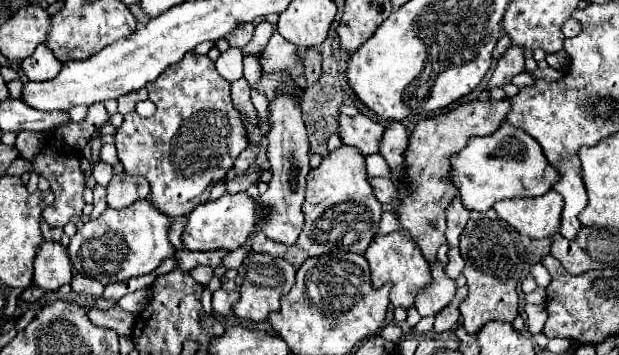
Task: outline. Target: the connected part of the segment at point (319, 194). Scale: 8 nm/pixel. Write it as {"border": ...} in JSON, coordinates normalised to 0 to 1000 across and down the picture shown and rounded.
{"border":[[[549,411],[533,428],[520,462],[498,490],[494,518],[494,563],[488,575],[491,597],[491,642],[485,654],[481,682],[472,693],[439,682],[426,654],[407,659],[401,687],[414,715],[436,715],[439,727],[456,727],[481,755],[491,732],[520,715],[553,715],[575,710],[585,715],[598,693],[601,670],[611,654],[611,625],[617,608],[617,575],[607,563],[601,524],[591,507],[591,462],[588,439],[565,411]]]}

